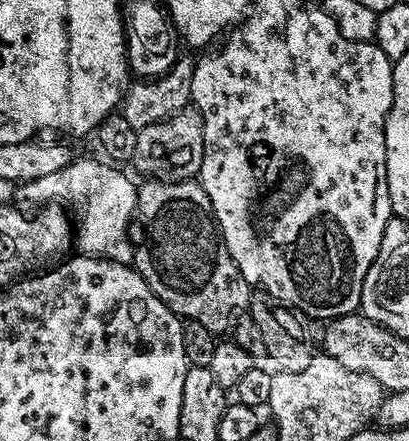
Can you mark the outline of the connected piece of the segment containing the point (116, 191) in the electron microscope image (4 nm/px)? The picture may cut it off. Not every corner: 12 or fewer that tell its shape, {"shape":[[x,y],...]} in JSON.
{"shape":[[77,157],[18,198],[80,210],[74,246],[131,263],[138,186]]}

